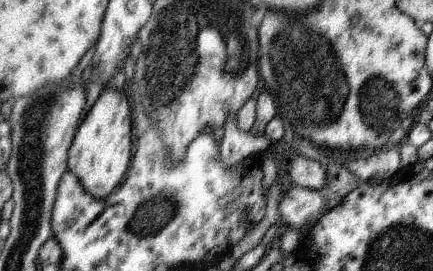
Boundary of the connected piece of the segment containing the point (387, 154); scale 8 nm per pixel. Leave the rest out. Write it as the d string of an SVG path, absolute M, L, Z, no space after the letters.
M382 150L369 158L346 160L345 166L360 182L371 183L396 174L402 168L402 162L398 150Z

